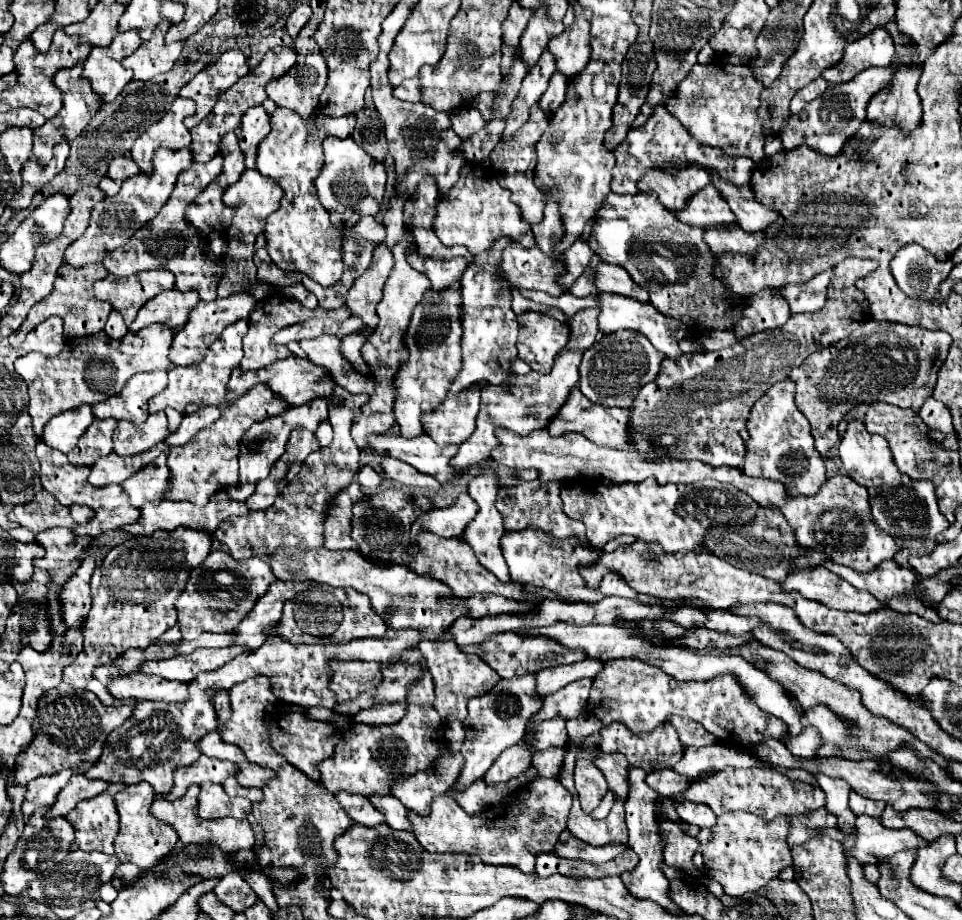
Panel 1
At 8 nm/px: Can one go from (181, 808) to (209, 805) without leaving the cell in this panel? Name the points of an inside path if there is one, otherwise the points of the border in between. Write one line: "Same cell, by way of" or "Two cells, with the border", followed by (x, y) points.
Two cells, with the border (200, 786), (201, 793), (197, 800), (197, 810), (198, 815), (202, 819), (218, 820), (225, 817), (232, 817), (237, 820), (247, 819)

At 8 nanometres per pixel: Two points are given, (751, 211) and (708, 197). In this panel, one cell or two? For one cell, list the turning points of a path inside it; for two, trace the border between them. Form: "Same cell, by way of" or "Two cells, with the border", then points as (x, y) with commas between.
Two cells, with the border (711, 184), (714, 187), (716, 187), (716, 189), (720, 191), (720, 193), (728, 200), (729, 208), (731, 208), (733, 214), (736, 214), (737, 226)

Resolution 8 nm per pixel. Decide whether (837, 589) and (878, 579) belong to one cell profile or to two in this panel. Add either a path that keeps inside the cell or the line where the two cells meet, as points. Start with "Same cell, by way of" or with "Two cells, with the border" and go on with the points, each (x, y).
Two cells, with the border (830, 571), (853, 585), (855, 589), (869, 591), (871, 595), (879, 599)

